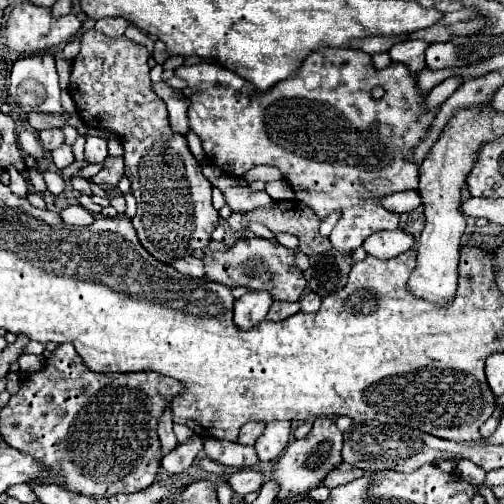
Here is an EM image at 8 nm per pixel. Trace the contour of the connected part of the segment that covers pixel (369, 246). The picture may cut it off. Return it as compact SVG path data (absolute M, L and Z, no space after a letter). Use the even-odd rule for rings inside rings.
M380 230L374 232L366 242L364 250L376 258L394 258L414 246L414 236L404 230Z

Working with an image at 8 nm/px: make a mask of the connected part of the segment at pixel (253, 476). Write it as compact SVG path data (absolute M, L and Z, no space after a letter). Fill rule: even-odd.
M254 468L238 470L238 472L228 476L228 484L232 486L232 490L236 494L246 496L250 492L258 492L260 490L260 486L264 484L264 474L260 470L254 470Z

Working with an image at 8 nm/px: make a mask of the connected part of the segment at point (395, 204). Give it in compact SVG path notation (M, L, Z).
M406 190L406 192L398 192L398 194L390 194L382 200L382 204L396 212L396 214L404 214L404 212L412 212L414 208L420 206L420 196L414 190Z

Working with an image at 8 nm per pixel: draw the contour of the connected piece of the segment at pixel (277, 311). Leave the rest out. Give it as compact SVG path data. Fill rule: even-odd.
M272 302L266 320L272 320L272 322L286 320L296 312L300 312L300 304L298 302Z

